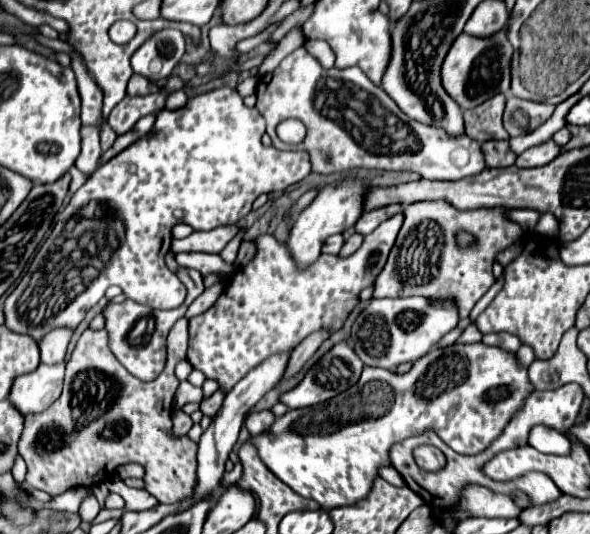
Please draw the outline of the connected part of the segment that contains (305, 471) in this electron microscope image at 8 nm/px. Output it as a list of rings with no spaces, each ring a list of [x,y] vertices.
[[[483,343],[449,345],[445,349],[431,349],[413,363],[409,373],[403,375],[387,369],[363,367],[361,379],[353,387],[327,403],[287,411],[283,417],[275,419],[267,431],[251,437],[249,443],[255,445],[265,467],[297,495],[313,499],[325,509],[343,507],[367,497],[375,477],[379,477],[379,469],[391,465],[389,449],[393,443],[419,435],[421,431],[435,429],[453,451],[477,455],[503,433],[511,415],[519,411],[529,391],[533,391],[533,385],[529,383],[527,369],[519,367],[515,355],[497,347],[485,347]]]

